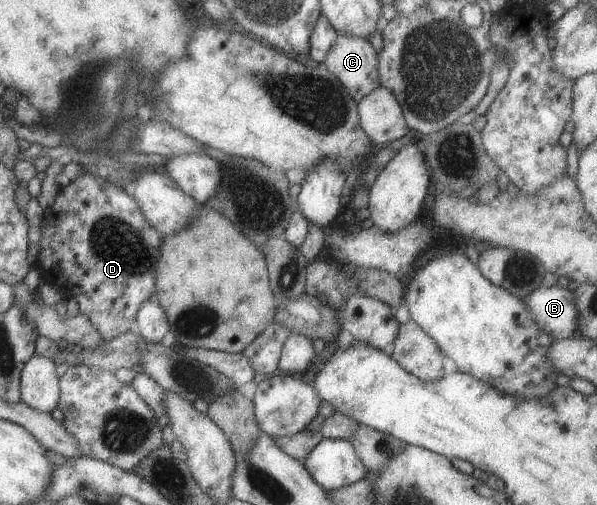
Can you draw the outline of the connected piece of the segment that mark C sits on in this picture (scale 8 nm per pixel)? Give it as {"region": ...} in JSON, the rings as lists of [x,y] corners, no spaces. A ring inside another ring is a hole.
{"region":[[[338,33],[322,64],[356,102],[379,87],[376,52],[363,37]]]}

